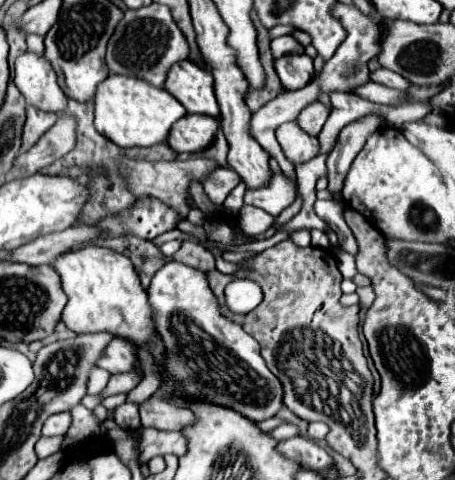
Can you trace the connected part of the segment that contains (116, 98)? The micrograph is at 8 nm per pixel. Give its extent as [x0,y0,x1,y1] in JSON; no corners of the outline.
[94,74,186,148]

